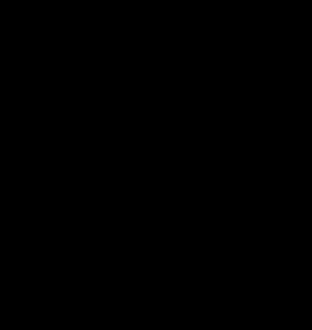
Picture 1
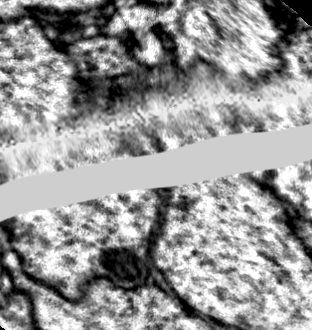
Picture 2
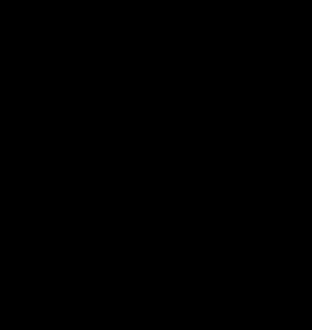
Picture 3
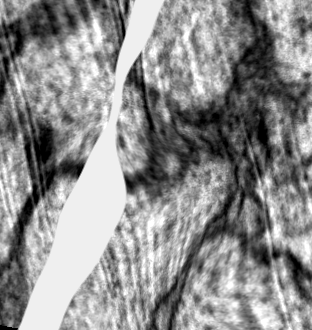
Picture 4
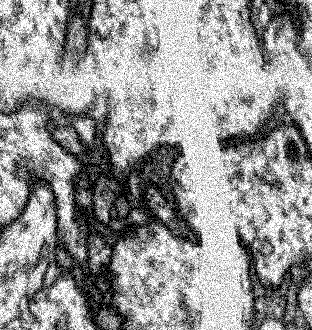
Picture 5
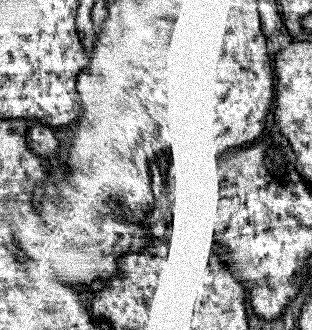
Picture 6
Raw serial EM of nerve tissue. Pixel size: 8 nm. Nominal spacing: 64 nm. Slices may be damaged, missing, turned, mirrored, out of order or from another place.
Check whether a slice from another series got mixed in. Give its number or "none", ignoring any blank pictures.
none

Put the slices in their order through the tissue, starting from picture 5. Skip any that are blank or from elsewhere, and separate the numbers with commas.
5, 4, 2, 6

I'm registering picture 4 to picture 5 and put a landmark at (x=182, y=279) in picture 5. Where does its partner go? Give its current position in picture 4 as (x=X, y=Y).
(x=165, y=62)

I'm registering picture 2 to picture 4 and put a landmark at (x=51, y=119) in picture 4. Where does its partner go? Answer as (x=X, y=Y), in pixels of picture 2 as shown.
(x=102, y=257)

